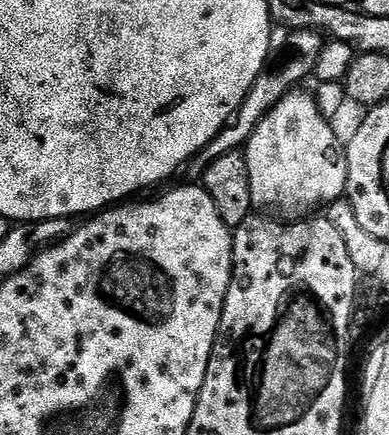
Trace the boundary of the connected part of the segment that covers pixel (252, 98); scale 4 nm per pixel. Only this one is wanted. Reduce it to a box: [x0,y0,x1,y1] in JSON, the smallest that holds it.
[187,31,326,180]

